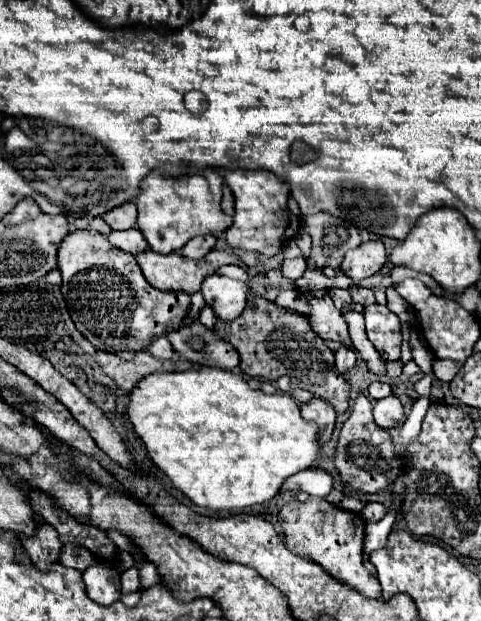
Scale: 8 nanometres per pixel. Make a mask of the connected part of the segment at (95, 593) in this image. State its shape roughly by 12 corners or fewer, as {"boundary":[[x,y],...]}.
{"boundary":[[90,565],[84,583],[90,599],[112,605],[122,595],[120,573]]}

